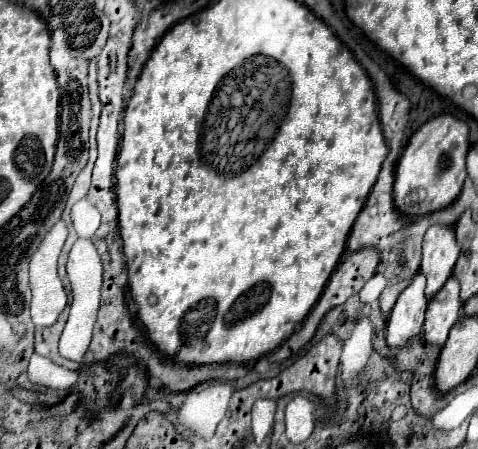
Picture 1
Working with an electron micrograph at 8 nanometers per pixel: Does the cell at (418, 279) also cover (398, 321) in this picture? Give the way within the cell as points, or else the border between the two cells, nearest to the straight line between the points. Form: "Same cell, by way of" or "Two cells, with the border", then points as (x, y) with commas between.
Same cell, by way of (408, 320)

